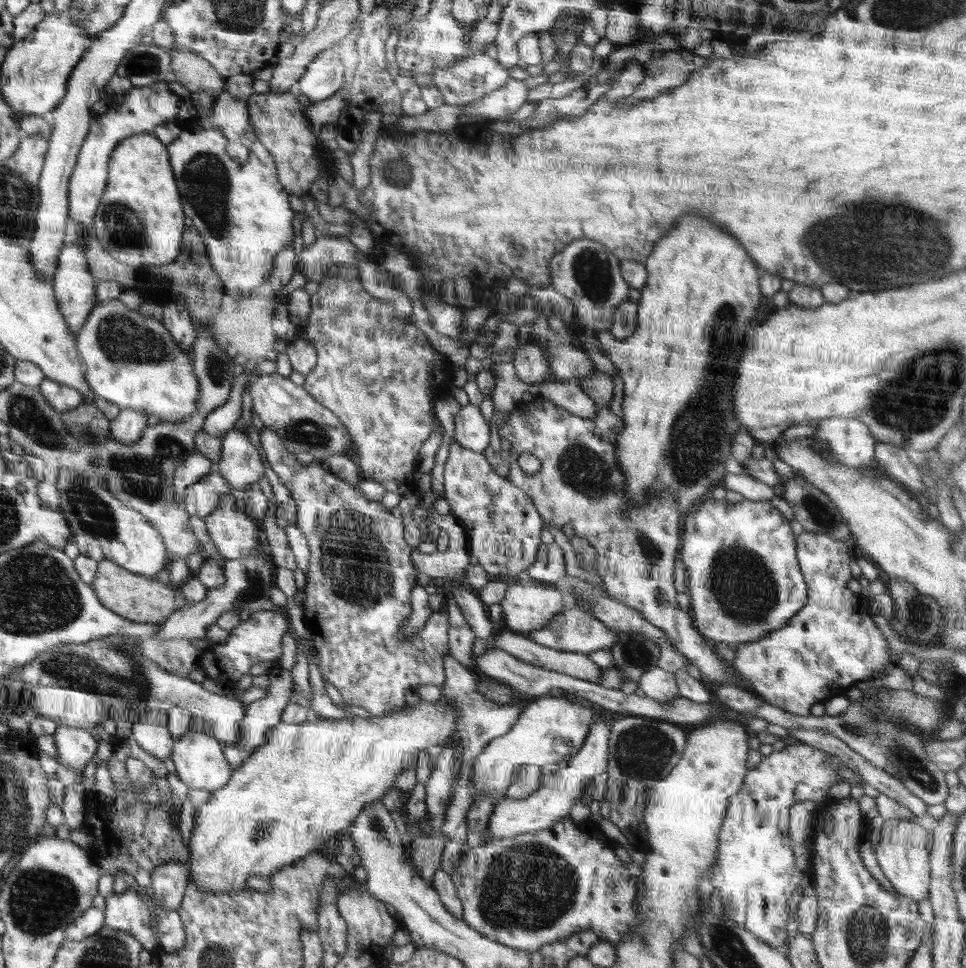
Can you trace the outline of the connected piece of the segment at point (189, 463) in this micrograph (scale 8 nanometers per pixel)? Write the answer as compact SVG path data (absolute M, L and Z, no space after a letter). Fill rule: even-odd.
M194 452L176 467L173 484L176 493L174 499L178 505L184 506L186 489L210 473L212 464L213 462L202 453Z

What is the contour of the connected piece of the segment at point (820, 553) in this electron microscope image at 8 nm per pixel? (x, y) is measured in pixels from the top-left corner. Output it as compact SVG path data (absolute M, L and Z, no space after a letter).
M804 531L797 537L797 560L808 586L806 604L791 618L788 626L771 632L752 644L742 643L736 648L736 658L731 662L764 704L796 716L810 716L810 708L814 704L824 703L833 696L843 694L856 682L870 680L892 666L884 635L868 615L868 610L858 606L858 593L847 587L847 582L853 577L849 568L853 552L850 544L832 539L825 533Z

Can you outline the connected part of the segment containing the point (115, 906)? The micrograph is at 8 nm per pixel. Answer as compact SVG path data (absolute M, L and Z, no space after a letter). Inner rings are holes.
M134 891L112 893L105 898L105 925L118 932L131 934L151 952L159 941L150 928L150 918L147 904Z

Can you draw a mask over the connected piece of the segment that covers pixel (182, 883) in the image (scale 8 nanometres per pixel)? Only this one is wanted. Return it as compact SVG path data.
M187 861L166 862L151 872L150 894L158 899L165 909L177 910L189 885Z

